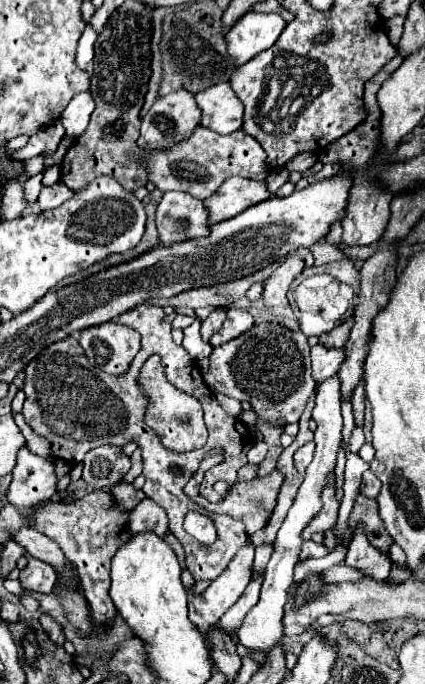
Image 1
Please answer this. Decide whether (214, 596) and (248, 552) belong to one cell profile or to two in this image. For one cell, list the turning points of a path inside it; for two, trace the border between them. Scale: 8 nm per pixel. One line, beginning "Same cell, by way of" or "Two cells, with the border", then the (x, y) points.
Same cell, by way of (234, 577)

